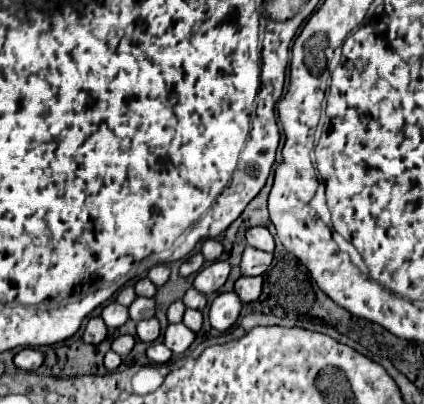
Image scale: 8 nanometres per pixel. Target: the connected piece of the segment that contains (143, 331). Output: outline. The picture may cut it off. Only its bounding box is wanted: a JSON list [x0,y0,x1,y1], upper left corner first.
[136,317,160,343]

